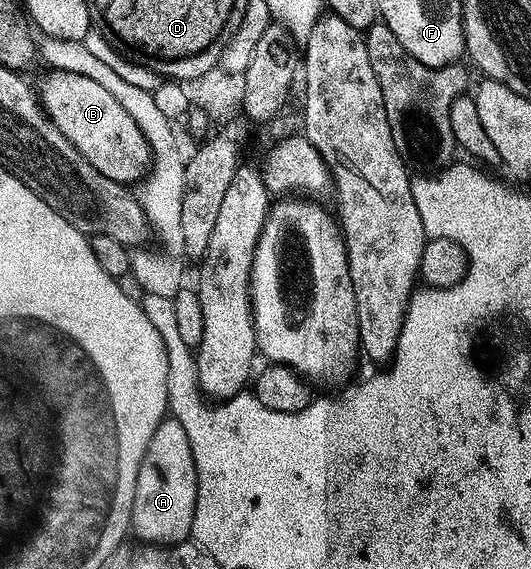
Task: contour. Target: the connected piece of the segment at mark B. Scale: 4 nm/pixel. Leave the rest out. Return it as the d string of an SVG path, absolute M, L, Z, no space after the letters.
M49 68L46 73L48 74L38 84L38 96L44 106L44 113L54 123L54 127L58 127L58 131L62 131L62 135L66 135L66 139L70 139L70 143L74 143L74 147L82 151L90 167L98 167L98 171L102 171L106 179L114 179L125 187L145 180L152 167L152 149L138 123L130 119L130 111L126 111L126 107L122 107L122 103L118 103L118 99L114 99L114 95L110 95L110 91L102 87L102 83L94 83L94 79L88 79L86 75L55 68Z

